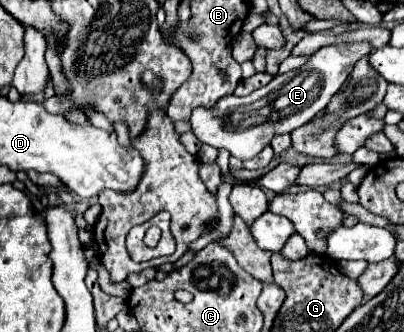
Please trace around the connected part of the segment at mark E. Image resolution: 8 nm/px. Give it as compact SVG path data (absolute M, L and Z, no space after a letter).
M361 41L361 43L339 43L339 45L321 47L321 49L317 49L309 57L309 61L301 69L273 77L273 81L269 85L253 91L247 97L229 95L229 97L219 99L219 103L215 103L215 107L211 107L211 109L199 109L199 107L195 107L195 111L191 113L191 119L189 119L191 121L191 127L193 127L193 135L201 143L205 143L205 145L211 145L211 147L217 147L217 149L221 145L223 149L231 151L231 155L237 157L237 159L241 159L241 161L251 159L265 145L269 145L269 141L275 135L279 135L279 133L291 133L293 129L297 129L297 127L305 125L307 121L311 121L319 111L323 111L327 107L327 103L331 101L331 97L335 95L335 91L339 91L339 87L347 81L349 73L353 71L353 65L361 57L367 57L371 51L373 51L373 45L367 43L367 41Z

